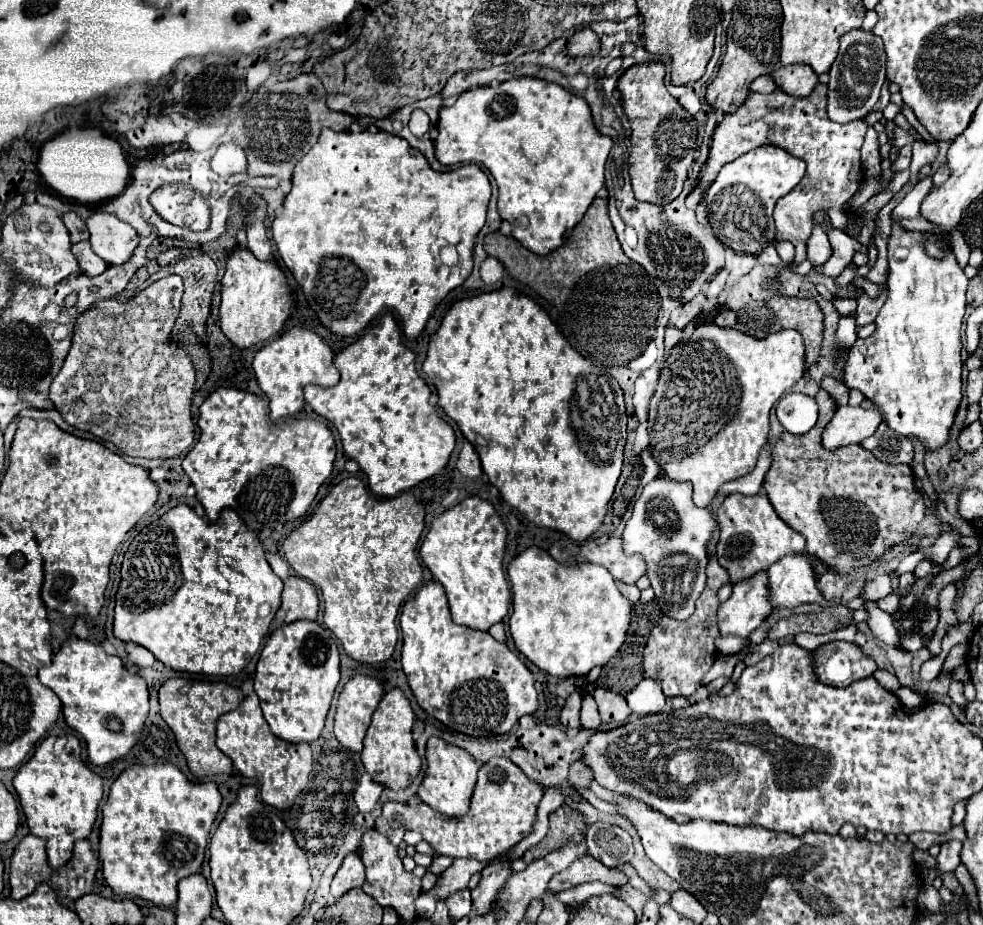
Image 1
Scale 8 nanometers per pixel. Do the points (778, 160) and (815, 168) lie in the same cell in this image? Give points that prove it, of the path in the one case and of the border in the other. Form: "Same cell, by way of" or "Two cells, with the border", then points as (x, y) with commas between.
Two cells, with the border (753, 150), (764, 144), (775, 144), (780, 148), (784, 148), (794, 158), (802, 159), (806, 163), (805, 176), (799, 185), (791, 191)

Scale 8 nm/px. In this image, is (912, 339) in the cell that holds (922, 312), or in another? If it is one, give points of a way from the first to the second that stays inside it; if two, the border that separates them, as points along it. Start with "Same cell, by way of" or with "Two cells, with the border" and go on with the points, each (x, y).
Same cell, by way of (912, 335)

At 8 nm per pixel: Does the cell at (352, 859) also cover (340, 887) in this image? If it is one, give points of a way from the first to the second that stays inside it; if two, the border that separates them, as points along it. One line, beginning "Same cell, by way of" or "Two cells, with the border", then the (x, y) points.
Same cell, by way of (353, 871)

